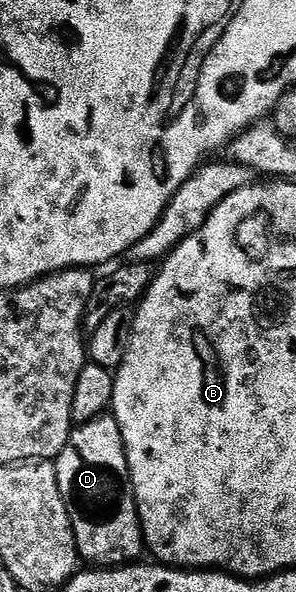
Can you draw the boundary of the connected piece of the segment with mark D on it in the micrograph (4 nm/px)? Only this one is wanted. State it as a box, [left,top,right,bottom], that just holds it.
[54,414,146,568]

